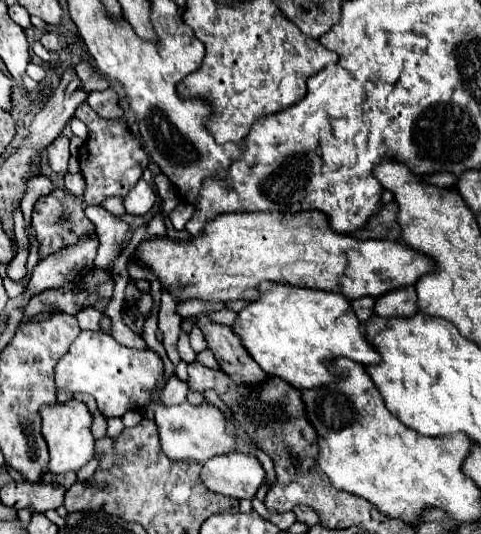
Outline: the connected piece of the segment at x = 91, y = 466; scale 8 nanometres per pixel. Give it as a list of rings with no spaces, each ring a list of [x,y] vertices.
[[[93,457],[77,472],[77,480],[84,481],[86,479],[89,479],[94,474],[94,471],[96,471],[96,469],[98,468],[98,463],[99,459],[97,457]]]

